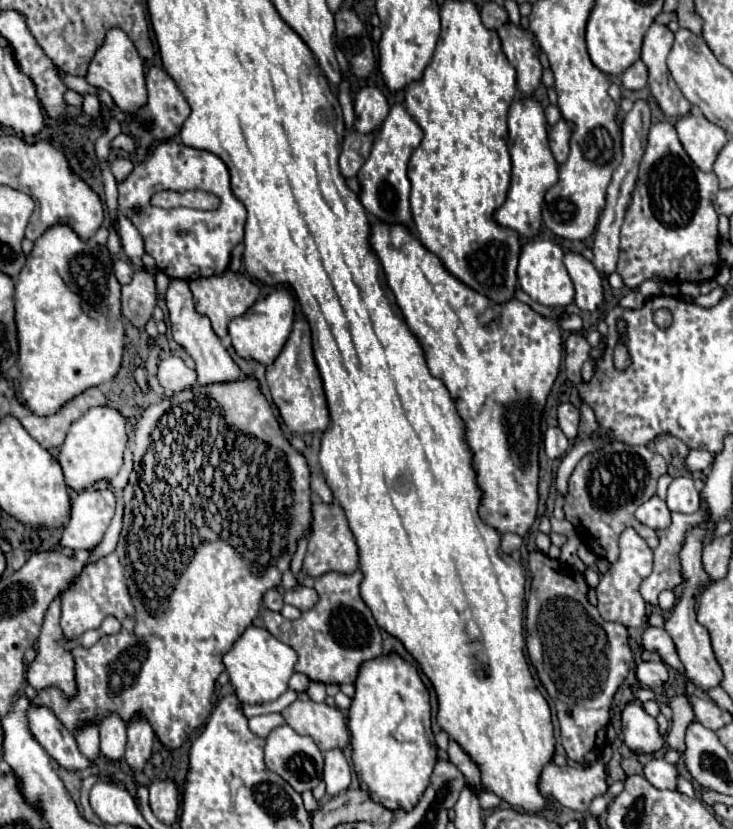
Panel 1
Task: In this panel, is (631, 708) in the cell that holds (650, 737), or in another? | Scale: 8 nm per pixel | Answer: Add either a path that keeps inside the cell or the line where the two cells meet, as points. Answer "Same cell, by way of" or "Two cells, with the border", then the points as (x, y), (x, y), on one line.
Same cell, by way of (644, 722)

